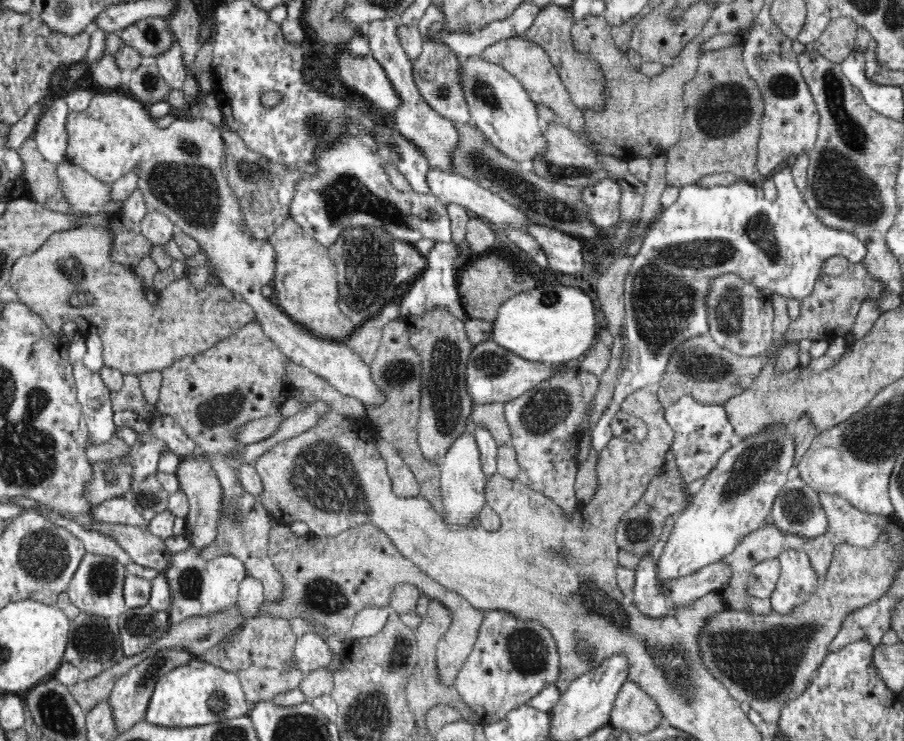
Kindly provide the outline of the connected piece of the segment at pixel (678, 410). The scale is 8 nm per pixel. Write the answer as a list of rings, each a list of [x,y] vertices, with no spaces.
[[[688,396],[681,397],[665,410],[664,417],[675,433],[671,451],[676,459],[672,464],[678,468],[685,484],[700,478],[706,479],[724,452],[730,450],[736,441],[733,427],[728,423],[726,409],[722,405],[706,405]]]

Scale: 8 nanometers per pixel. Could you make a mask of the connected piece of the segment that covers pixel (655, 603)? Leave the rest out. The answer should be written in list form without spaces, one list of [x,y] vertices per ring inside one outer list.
[[[650,553],[639,559],[634,571],[635,585],[630,597],[636,610],[650,618],[663,619],[671,612],[671,608],[658,588],[657,568]]]

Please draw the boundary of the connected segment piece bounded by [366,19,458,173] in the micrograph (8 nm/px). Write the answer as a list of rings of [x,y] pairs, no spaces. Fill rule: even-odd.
[[[399,19],[375,20],[366,24],[368,29],[366,40],[369,40],[371,52],[374,53],[375,60],[384,68],[400,97],[400,106],[390,114],[394,117],[396,129],[409,138],[425,156],[429,170],[439,168],[444,172],[455,173],[452,169],[452,152],[456,150],[458,144],[458,129],[451,120],[434,112],[420,94],[412,76],[413,62],[408,59],[398,38],[398,24]]]

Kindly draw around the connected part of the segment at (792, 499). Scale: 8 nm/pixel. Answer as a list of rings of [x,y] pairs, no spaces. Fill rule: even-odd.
[[[792,474],[780,489],[768,521],[784,534],[796,534],[805,540],[829,532],[828,517],[818,493],[798,474]]]

